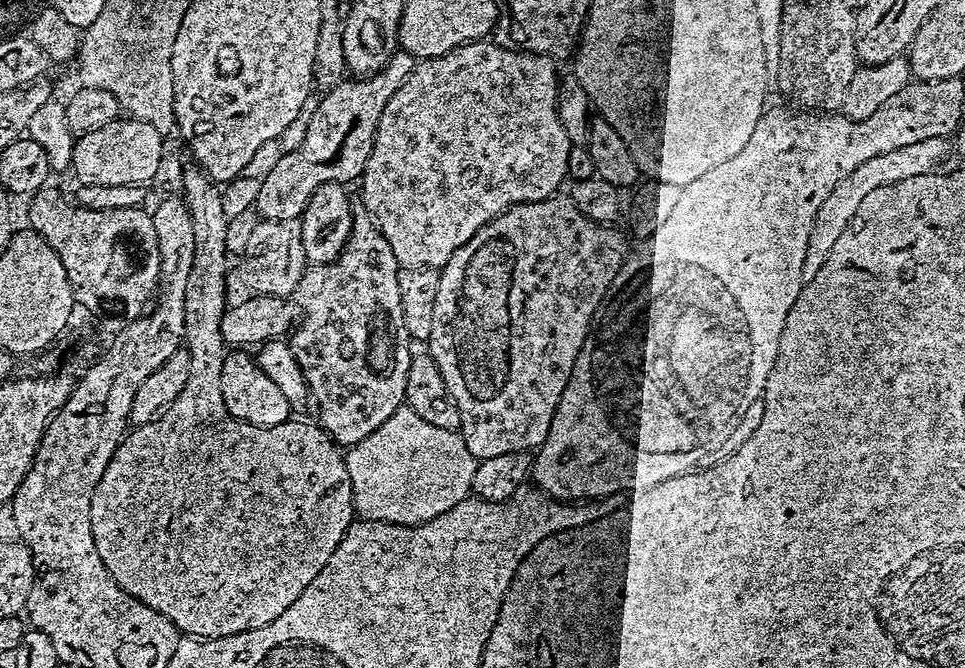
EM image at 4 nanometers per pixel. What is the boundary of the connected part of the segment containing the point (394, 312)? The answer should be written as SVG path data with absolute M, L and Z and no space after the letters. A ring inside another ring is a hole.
M360 210L352 217L350 238L339 258L329 264L313 264L306 268L296 287L294 303L300 317L290 343L308 383L314 408L316 404L320 411L318 423L337 445L362 442L362 438L374 434L374 430L404 404L406 373L410 371L414 341L402 319L402 290L398 290L400 269L394 250L390 250L390 242L386 242L380 227L367 210Z

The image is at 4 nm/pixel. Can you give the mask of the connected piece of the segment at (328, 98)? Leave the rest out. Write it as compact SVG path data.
M397 51L388 57L386 66L382 66L382 70L373 76L345 78L332 90L323 93L319 97L320 101L315 101L302 146L280 154L272 172L263 173L255 207L255 211L260 212L259 219L299 221L318 186L348 186L351 180L359 181L374 146L378 118L382 118L386 102L394 98L394 90L406 82L413 67L413 56L408 52Z

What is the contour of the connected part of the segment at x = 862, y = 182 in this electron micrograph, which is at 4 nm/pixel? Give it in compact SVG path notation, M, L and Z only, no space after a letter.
M941 138L914 142L914 146L902 146L898 150L890 150L888 154L872 157L869 161L862 162L849 176L842 178L842 182L838 182L838 186L834 186L834 190L830 190L830 198L826 198L826 202L822 202L822 206L818 206L818 214L814 218L814 226L810 230L810 238L806 246L806 258L802 262L804 281L812 280L814 274L818 274L818 270L822 266L822 262L826 262L834 242L838 242L842 230L846 230L850 218L854 218L862 198L866 198L866 194L870 194L870 190L939 169L943 165L940 163L948 156L946 143L947 141Z

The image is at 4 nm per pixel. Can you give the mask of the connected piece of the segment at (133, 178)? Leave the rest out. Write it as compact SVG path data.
M121 118L115 120L110 126L102 126L102 130L85 132L75 141L71 171L76 172L81 185L93 184L94 186L122 186L123 184L147 185L147 180L156 176L156 167L160 164L160 155L164 152L165 137L154 126L141 124L139 120Z

